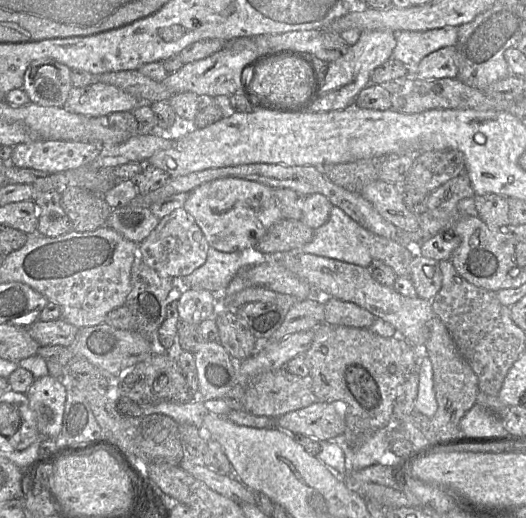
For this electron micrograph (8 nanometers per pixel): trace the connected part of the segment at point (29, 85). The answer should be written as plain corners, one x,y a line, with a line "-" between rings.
53,59
34,60
24,72
22,89
32,103
62,107
71,88
70,68

